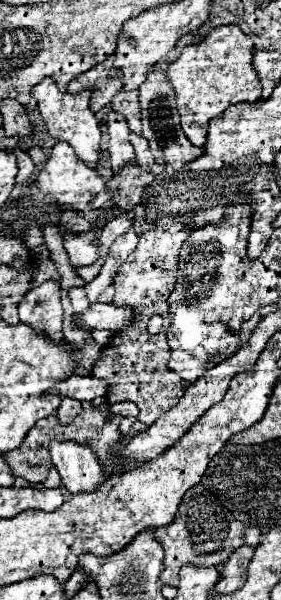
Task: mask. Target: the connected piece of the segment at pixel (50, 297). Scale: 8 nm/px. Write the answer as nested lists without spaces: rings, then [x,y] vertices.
[[[47,281],[37,289],[29,291],[19,303],[19,319],[27,323],[37,333],[43,333],[53,343],[67,343],[61,333],[63,309],[61,309],[61,289],[55,281]]]

